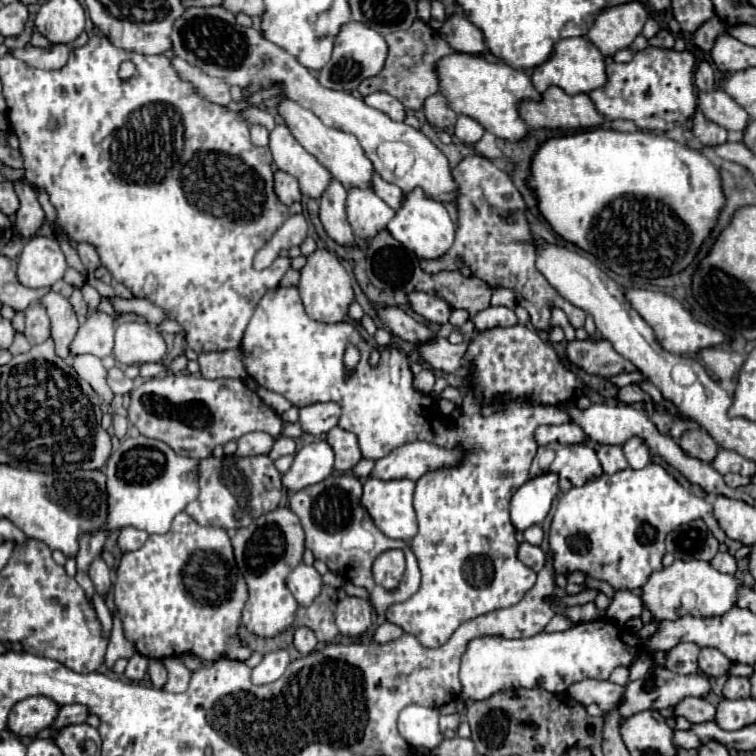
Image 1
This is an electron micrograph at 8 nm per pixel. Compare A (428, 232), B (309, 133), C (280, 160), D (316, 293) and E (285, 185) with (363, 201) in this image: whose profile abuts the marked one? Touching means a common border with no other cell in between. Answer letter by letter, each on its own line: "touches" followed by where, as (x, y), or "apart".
A: touches (390, 219)
B: touches (360, 188)
C: apart
D: apart
E: apart

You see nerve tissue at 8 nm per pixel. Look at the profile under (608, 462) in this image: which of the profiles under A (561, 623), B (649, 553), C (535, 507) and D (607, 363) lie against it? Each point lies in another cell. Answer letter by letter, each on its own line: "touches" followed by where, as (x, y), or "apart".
A: apart
B: touches (615, 472)
C: apart
D: apart

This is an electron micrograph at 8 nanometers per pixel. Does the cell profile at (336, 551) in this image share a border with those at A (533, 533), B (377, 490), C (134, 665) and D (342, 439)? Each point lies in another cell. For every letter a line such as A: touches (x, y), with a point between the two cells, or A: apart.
A: apart
B: touches (374, 521)
C: apart
D: touches (342, 473)

